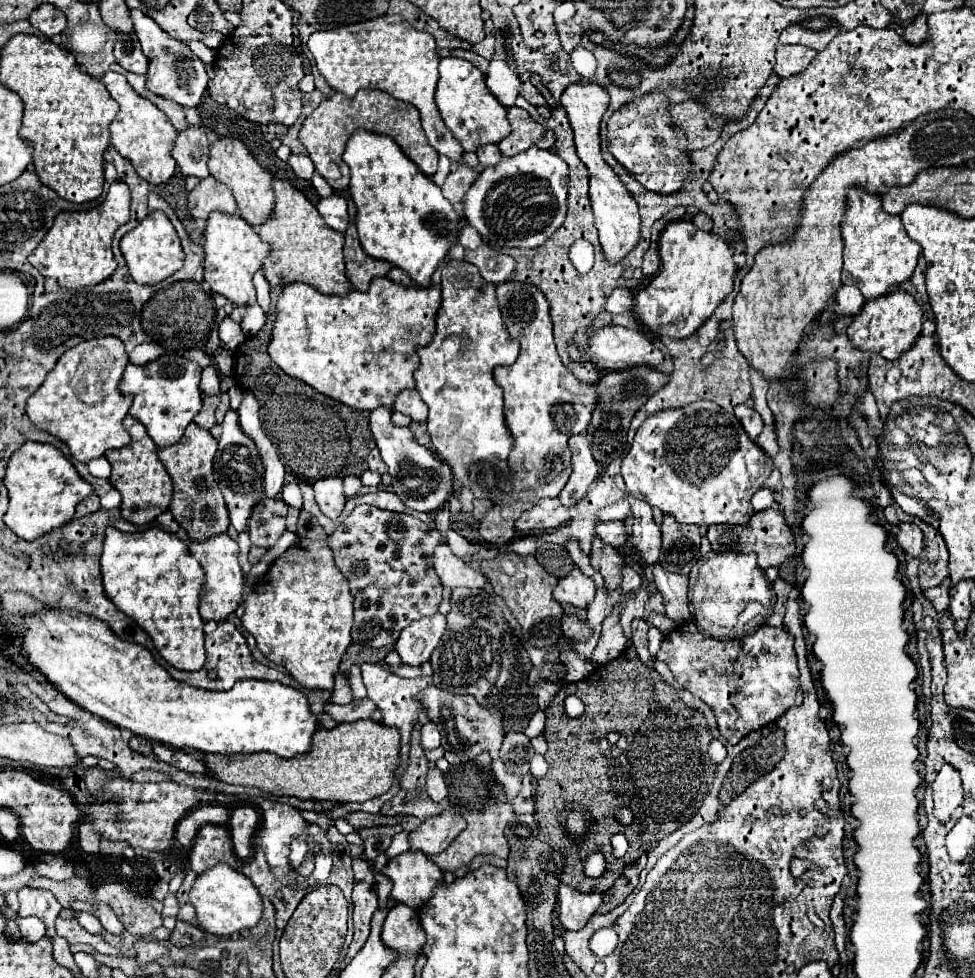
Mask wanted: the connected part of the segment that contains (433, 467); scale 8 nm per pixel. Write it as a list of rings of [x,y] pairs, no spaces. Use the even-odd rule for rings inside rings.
[[[377,408],[371,412],[371,432],[381,450],[383,462],[389,466],[389,474],[393,476],[391,488],[399,496],[399,500],[417,512],[433,512],[439,510],[449,496],[453,494],[453,472],[451,468],[435,458],[435,454],[421,446],[409,428],[397,428],[391,424],[391,410]]]

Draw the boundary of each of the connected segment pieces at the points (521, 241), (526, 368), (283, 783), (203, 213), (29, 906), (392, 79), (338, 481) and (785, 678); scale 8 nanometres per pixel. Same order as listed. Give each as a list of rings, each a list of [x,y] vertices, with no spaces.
[[[531,146],[529,150],[501,158],[501,164],[485,168],[463,196],[463,214],[481,238],[493,248],[537,248],[563,224],[567,212],[567,164],[551,150]]]
[[[509,280],[497,284],[499,308],[503,322],[511,336],[521,342],[521,354],[515,364],[495,368],[495,382],[503,388],[505,420],[513,434],[515,448],[509,454],[509,468],[513,474],[513,496],[495,502],[493,510],[483,518],[479,534],[491,544],[507,544],[515,536],[515,520],[521,512],[529,510],[541,498],[555,498],[571,476],[571,452],[567,446],[569,436],[581,434],[597,402],[595,386],[577,380],[563,364],[553,342],[551,308],[545,294],[529,284]]]
[[[371,718],[339,724],[331,730],[317,730],[313,736],[313,750],[289,760],[271,752],[217,756],[205,754],[205,764],[213,774],[237,786],[255,786],[275,796],[295,796],[301,800],[327,800],[327,802],[365,802],[385,794],[401,764],[399,758],[401,736],[399,728],[373,722]]]
[[[213,176],[203,178],[189,192],[187,206],[189,206],[189,212],[193,214],[193,218],[201,218],[201,220],[207,220],[209,212],[213,212],[213,210],[217,210],[217,212],[221,210],[225,214],[235,214],[235,210],[237,210],[237,204],[235,204],[229,188],[225,184],[221,184],[219,180],[215,180]]]
[[[23,888],[19,892],[19,916],[37,916],[43,920],[46,926],[46,936],[56,936],[55,921],[59,916],[59,902],[49,890],[35,890],[35,888]]]
[[[381,16],[359,24],[341,26],[335,30],[319,30],[309,36],[309,50],[327,84],[353,98],[359,88],[379,88],[397,100],[413,104],[421,112],[421,124],[429,144],[453,162],[461,160],[463,148],[443,124],[437,104],[433,100],[439,80],[437,46],[435,38],[427,32],[417,32],[409,22],[399,16]]]
[[[323,478],[313,484],[315,488],[315,500],[321,508],[321,512],[329,518],[339,518],[345,506],[345,494],[343,494],[343,478]]]
[[[693,622],[679,624],[673,632],[663,638],[661,648],[657,652],[657,660],[669,666],[677,684],[683,690],[689,690],[695,698],[711,706],[717,718],[719,732],[729,744],[737,744],[749,732],[763,730],[765,726],[773,724],[779,716],[783,716],[791,706],[799,706],[803,702],[803,692],[799,688],[797,656],[793,650],[793,636],[783,628],[763,624],[755,634],[743,636],[741,640],[713,640],[703,636]]]

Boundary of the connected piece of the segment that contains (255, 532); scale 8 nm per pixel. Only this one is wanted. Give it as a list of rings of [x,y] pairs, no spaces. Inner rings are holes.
[[[279,498],[261,500],[249,518],[249,536],[253,546],[271,548],[277,538],[285,532],[285,516],[287,516],[287,504]]]

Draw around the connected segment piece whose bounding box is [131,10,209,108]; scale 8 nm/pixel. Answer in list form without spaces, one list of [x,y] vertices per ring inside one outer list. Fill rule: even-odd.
[[[131,10],[131,20],[135,26],[135,34],[141,42],[143,54],[147,54],[147,58],[149,58],[147,88],[157,96],[163,96],[163,98],[173,100],[173,102],[187,106],[187,108],[195,108],[201,102],[203,92],[205,92],[207,82],[209,82],[209,76],[205,72],[203,62],[189,50],[187,44],[171,38],[165,30],[159,28],[157,22],[153,22],[141,10]]]

